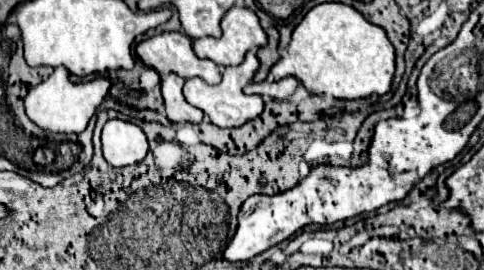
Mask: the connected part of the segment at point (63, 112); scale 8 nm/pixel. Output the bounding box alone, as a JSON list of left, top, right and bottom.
[25,66,111,134]

